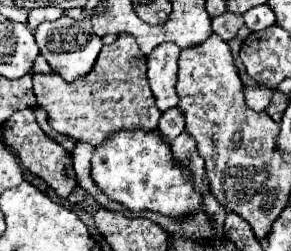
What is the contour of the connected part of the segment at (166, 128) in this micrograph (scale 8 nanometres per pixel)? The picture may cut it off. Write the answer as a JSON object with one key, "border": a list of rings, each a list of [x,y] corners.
{"border":[[[178,108],[164,112],[162,118],[160,118],[158,130],[160,130],[160,134],[164,136],[166,142],[172,142],[184,130],[184,114],[180,114]]]}

